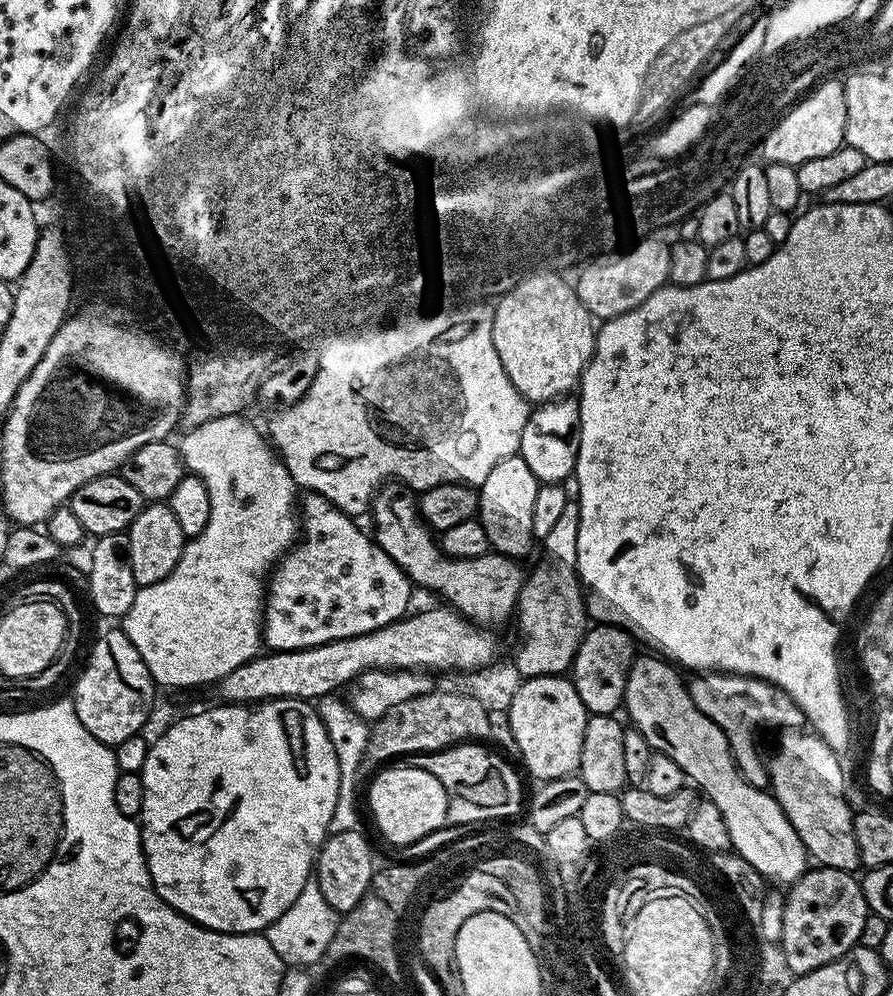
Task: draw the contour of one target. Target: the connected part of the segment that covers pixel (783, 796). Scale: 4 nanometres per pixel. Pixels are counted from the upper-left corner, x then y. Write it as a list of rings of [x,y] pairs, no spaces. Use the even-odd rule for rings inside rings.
[[[805,732],[790,733],[780,757],[771,761],[770,791],[817,865],[855,873],[861,862],[852,825],[854,808],[848,805],[846,797],[840,796],[844,792],[841,757],[819,736]]]

